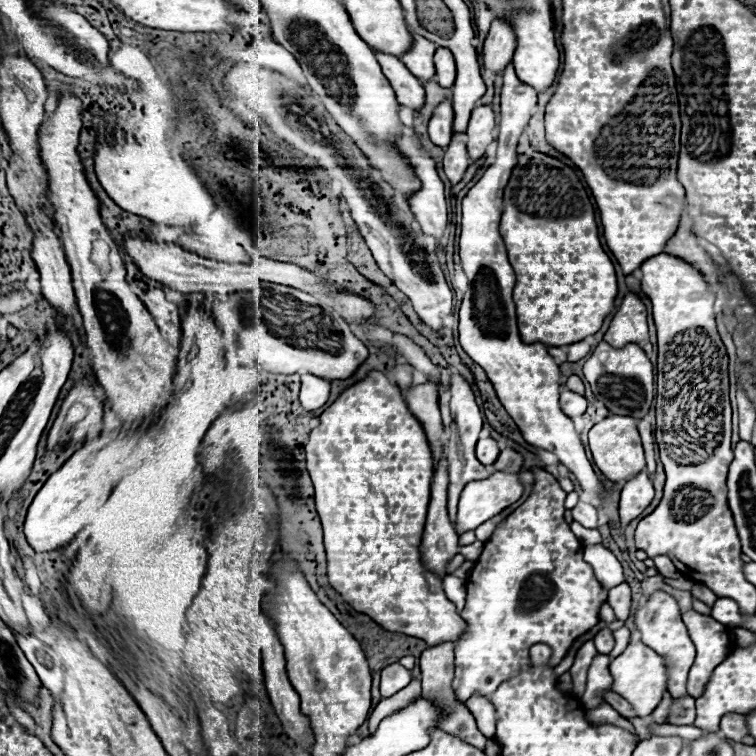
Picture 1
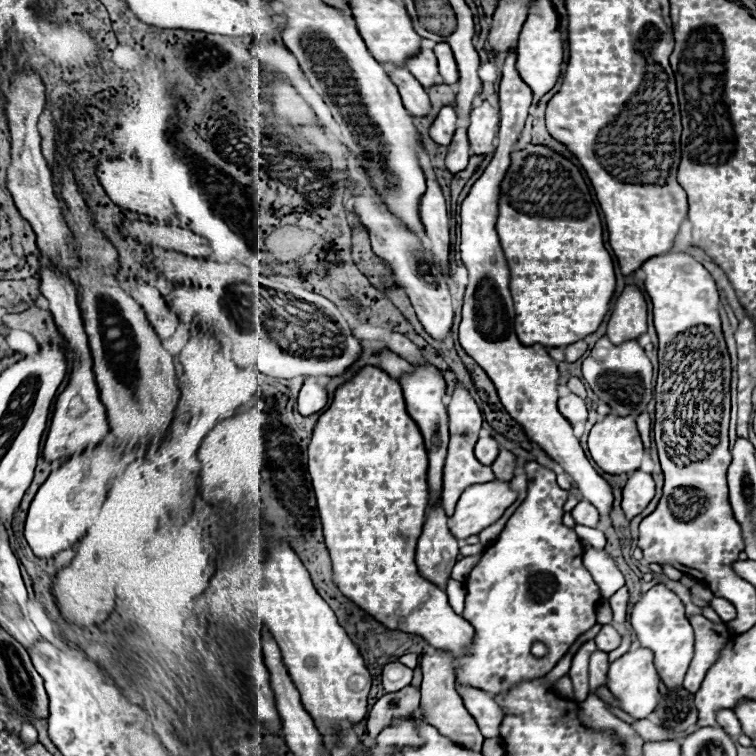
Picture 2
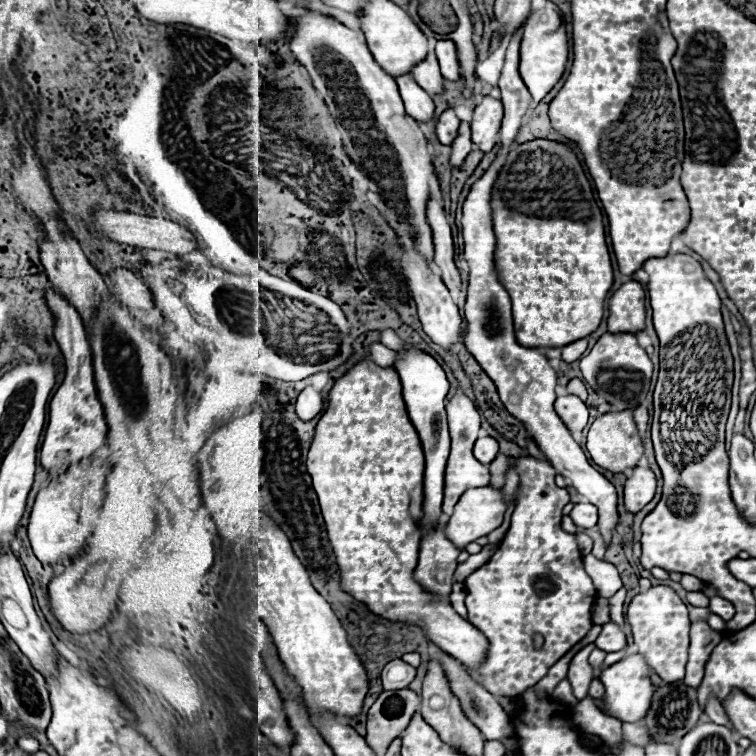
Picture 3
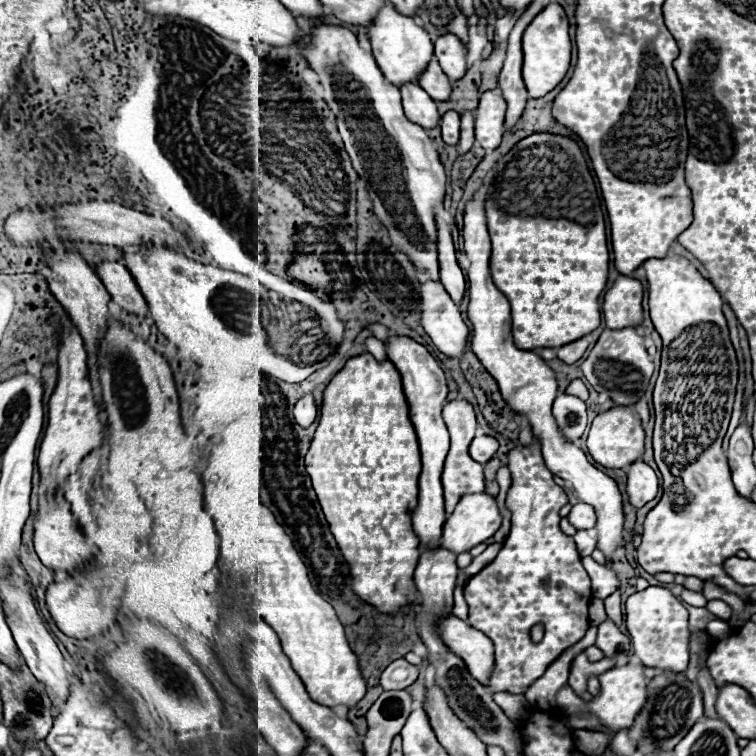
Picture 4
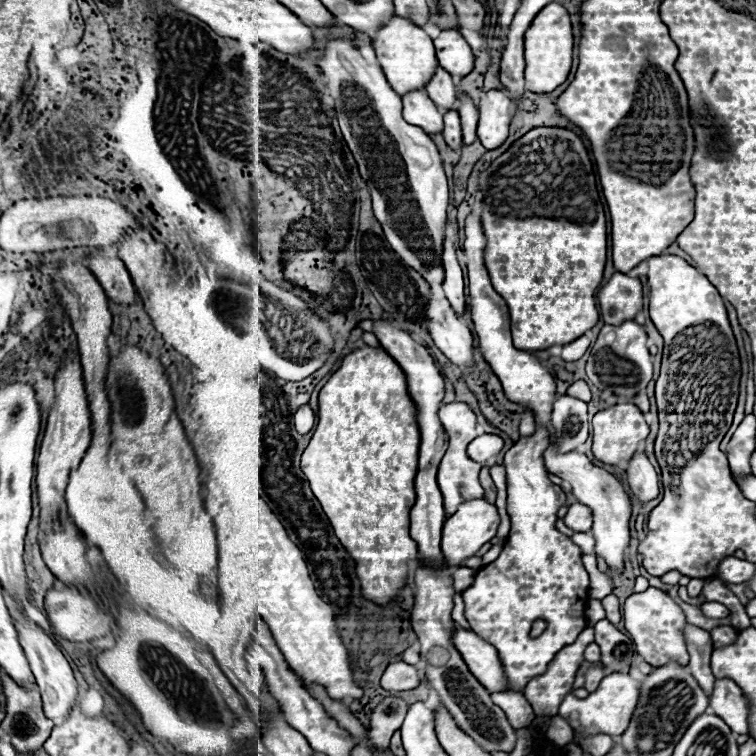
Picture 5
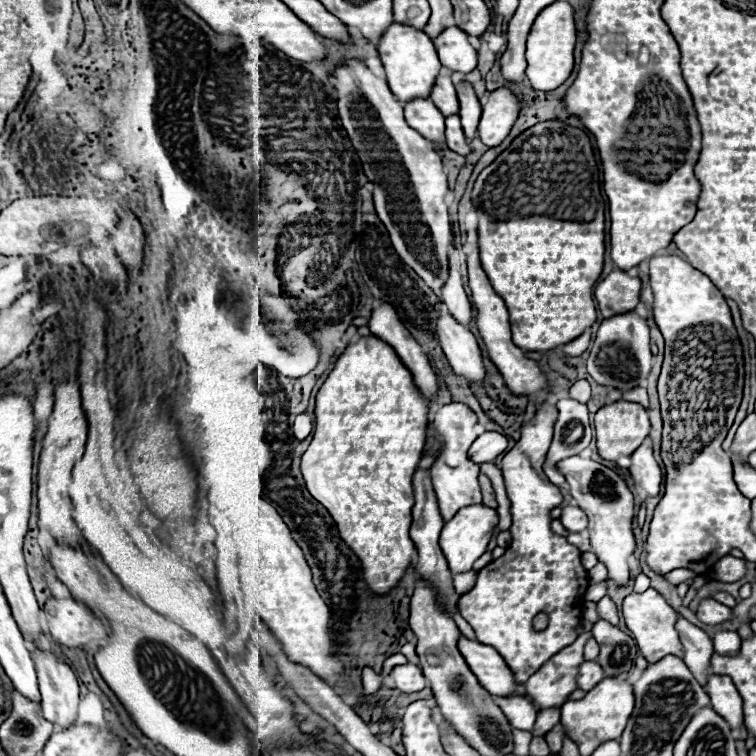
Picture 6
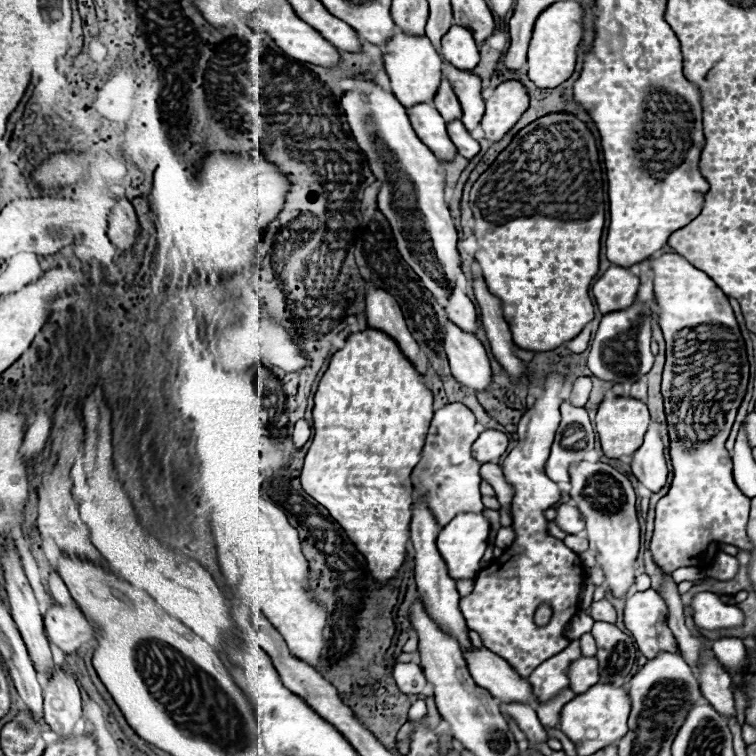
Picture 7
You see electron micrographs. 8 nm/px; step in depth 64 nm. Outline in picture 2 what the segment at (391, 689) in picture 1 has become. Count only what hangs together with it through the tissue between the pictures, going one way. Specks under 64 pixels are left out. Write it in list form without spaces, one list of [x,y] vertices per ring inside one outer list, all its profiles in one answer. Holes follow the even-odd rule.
[[[392,662],[392,664],[384,666],[384,672],[382,672],[384,692],[398,692],[398,690],[406,688],[410,684],[410,680],[412,680],[412,670],[406,668],[404,664]]]

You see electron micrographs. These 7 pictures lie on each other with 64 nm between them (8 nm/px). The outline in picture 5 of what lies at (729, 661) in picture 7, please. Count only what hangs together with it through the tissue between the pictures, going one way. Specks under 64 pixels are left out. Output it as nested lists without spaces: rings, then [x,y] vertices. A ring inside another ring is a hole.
[[[716,626],[716,628],[710,630],[710,636],[712,636],[716,648],[722,648],[722,646],[732,644],[732,642],[736,640],[736,634],[738,634],[738,632],[736,632],[736,628],[732,628],[732,626]]]

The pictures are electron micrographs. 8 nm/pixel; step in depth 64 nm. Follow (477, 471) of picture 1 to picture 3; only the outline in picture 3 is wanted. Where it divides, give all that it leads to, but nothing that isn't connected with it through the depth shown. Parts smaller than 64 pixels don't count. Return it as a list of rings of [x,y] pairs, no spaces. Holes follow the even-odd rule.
[[[458,392],[446,404],[446,412],[448,412],[452,448],[450,448],[450,458],[448,458],[446,472],[444,472],[444,504],[442,504],[442,512],[450,516],[450,512],[454,510],[454,504],[460,500],[460,496],[462,496],[462,492],[466,492],[466,488],[480,488],[480,486],[490,484],[490,470],[472,456],[472,446],[474,446],[474,442],[478,438],[478,430],[480,430],[480,414],[478,414],[474,402],[466,394]]]

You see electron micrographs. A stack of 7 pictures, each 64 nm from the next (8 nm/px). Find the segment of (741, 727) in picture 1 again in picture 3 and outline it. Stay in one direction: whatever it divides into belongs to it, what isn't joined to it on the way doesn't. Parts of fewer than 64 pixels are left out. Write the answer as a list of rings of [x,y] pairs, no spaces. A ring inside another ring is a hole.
[[[710,698],[708,706],[706,706],[706,716],[708,716],[712,722],[716,722],[716,724],[722,724],[722,726],[728,726],[730,730],[734,730],[734,726],[732,726],[730,718],[726,716],[726,712],[724,712],[722,704],[718,704],[718,700],[716,700],[716,698]]]

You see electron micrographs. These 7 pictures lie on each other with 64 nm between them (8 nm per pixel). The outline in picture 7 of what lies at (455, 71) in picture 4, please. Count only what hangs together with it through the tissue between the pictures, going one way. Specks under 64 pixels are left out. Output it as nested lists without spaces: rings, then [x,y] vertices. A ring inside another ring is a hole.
[[[452,26],[442,36],[440,56],[446,62],[450,62],[450,64],[454,64],[456,68],[462,68],[462,70],[474,70],[478,60],[480,60],[472,34],[462,26]]]

